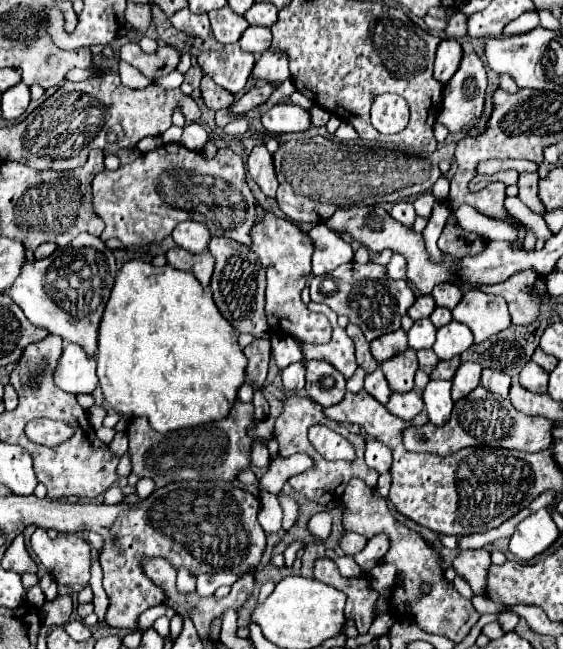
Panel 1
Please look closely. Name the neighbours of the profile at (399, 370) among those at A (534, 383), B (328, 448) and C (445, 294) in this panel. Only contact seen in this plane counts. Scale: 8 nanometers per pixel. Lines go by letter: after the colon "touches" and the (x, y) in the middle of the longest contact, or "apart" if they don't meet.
A: apart
B: apart
C: apart

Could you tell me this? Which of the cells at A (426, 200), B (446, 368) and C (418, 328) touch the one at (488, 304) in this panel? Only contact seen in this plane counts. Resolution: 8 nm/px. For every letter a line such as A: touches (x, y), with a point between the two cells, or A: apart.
A: apart
B: apart
C: apart

